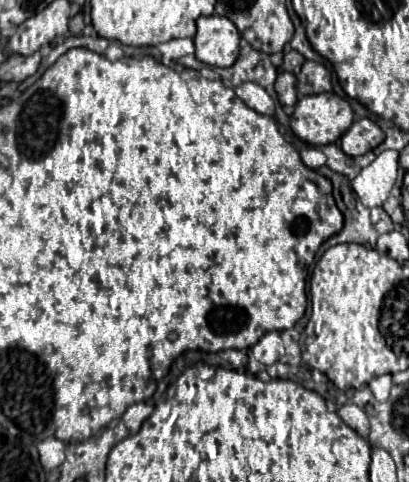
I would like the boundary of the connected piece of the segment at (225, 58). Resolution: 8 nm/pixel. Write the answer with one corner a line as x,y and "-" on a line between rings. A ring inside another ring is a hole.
200,16
196,20
196,58
214,68
228,68
240,52
240,32
226,16

